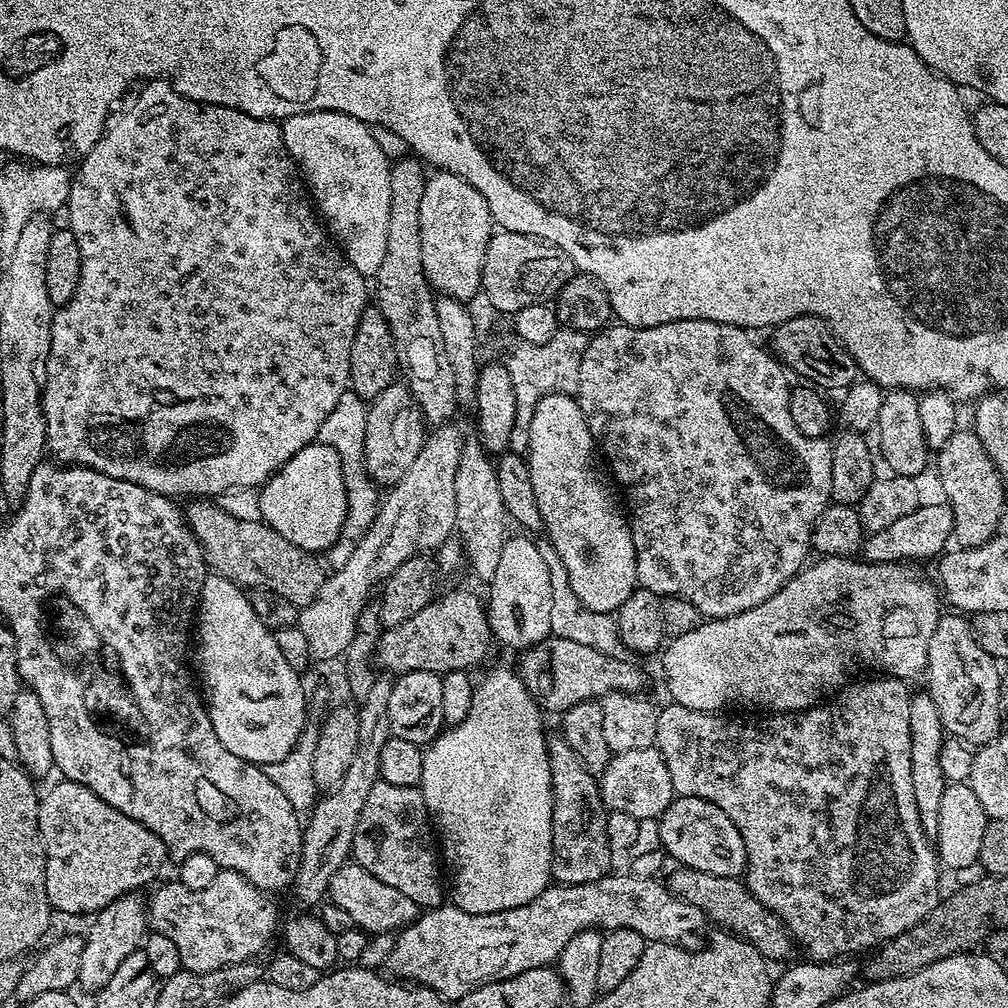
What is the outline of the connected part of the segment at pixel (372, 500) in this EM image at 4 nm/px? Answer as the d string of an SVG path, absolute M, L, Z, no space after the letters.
M345 398L330 410L326 422L322 422L319 439L326 446L338 450L338 458L342 458L342 478L346 482L346 498L348 499L348 513L344 519L344 528L340 531L340 538L327 549L326 557L332 563L333 569L340 569L346 565L353 554L358 542L370 530L375 520L377 508L380 507L382 496L378 491L376 481L368 477L364 469L364 447L366 446L366 418L368 404L359 398Z

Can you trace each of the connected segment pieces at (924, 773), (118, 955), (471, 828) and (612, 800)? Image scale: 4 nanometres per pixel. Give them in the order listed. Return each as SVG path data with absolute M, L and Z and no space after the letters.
M920 690L920 693L917 691L910 702L910 782L914 782L914 800L918 802L922 830L930 838L938 834L938 810L942 806L942 794L949 786L949 781L942 774L942 746L945 739L944 723L938 714L938 706L934 706L934 698L927 690Z
M136 892L120 896L93 917L94 922L84 936L82 963L77 980L79 987L82 986L90 992L104 988L122 962L141 949L148 933L148 919L145 899L139 896Z
M496 668L484 681L479 681L466 718L457 724L445 727L440 735L424 748L422 778L418 787L420 793L424 795L424 806L428 809L431 823L438 833L438 848L442 853L447 875L450 877L451 899L456 907L470 914L490 914L529 904L534 898L538 898L538 894L542 894L544 888L549 887L552 880L552 782L543 718L545 719L542 709L537 704L531 690L524 684L524 679L513 669L511 672L508 668Z
M655 746L642 750L626 750L625 752L615 753L606 766L606 770L598 777L598 783L600 785L600 796L609 812L625 812L641 822L655 821L674 799L672 783L670 782L670 770L666 770L666 762Z

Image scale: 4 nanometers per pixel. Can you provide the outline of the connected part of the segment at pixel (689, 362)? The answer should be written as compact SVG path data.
M675 320L649 328L632 328L629 324L616 322L589 339L582 357L575 393L582 406L582 414L590 426L592 439L596 441L603 459L604 456L608 459L617 482L624 487L626 515L634 538L637 585L662 598L677 596L685 599L694 604L701 617L710 620L721 620L746 610L754 610L754 606L762 606L762 602L778 594L786 582L793 580L809 559L807 556L810 556L812 531L832 500L831 443L824 438L804 436L802 430L794 426L794 418L790 418L792 388L788 384L789 373L767 347L759 348L752 341L752 336L751 331L713 320Z

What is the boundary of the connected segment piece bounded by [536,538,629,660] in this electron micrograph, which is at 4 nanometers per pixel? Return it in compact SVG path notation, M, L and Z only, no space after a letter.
M546 538L536 540L538 554L546 562L546 570L550 570L551 592L551 626L552 636L558 638L570 638L570 642L579 642L582 646L591 646L607 656L613 656L619 660L629 655L627 646L622 642L622 634L618 634L615 615L598 610L590 610L590 606L582 606L578 602L578 594L574 594L570 582L570 574L566 574L566 566L562 558L558 558L558 550Z

